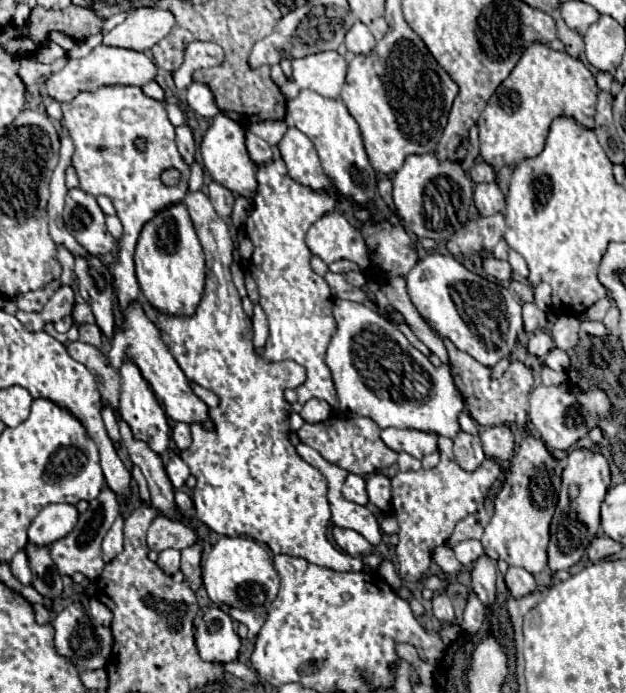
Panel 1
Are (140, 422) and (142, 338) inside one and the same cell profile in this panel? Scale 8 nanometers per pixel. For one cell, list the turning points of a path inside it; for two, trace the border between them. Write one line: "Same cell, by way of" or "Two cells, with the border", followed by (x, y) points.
Two cells, with the border (122, 365), (123, 361), (128, 358), (135, 363), (141, 370), (141, 375), (149, 382), (150, 388), (152, 388), (160, 402)

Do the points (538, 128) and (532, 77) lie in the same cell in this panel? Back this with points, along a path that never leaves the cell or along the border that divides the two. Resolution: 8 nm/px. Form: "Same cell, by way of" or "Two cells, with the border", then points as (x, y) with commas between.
Same cell, by way of (539, 129)

